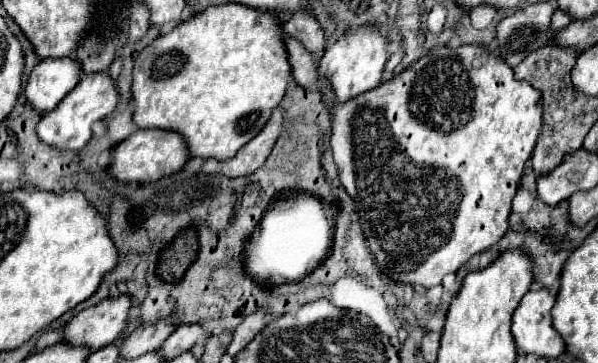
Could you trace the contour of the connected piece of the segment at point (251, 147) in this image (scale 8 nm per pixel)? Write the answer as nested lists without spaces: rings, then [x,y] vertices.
[[[277,107],[267,121],[267,125],[259,131],[259,135],[241,147],[235,157],[231,157],[227,163],[219,163],[219,159],[207,159],[203,165],[205,173],[217,173],[225,177],[245,177],[251,175],[255,169],[259,169],[265,159],[269,157],[275,141],[281,135],[281,125],[283,125],[283,109]]]

